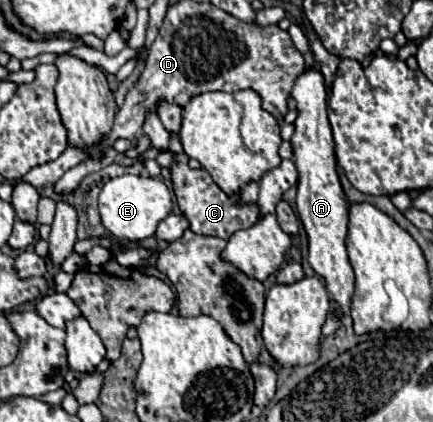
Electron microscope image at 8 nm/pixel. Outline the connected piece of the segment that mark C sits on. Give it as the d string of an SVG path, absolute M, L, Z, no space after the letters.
M177 154L177 162L175 166L171 166L171 182L173 182L173 190L175 190L175 198L177 204L181 208L181 212L185 214L185 218L191 224L191 230L195 234L205 234L205 236L219 236L223 240L229 240L237 230L243 228L251 228L257 218L259 218L259 208L253 204L249 206L239 206L237 204L237 196L227 196L215 182L213 178L203 170L191 170L187 166L185 154Z

